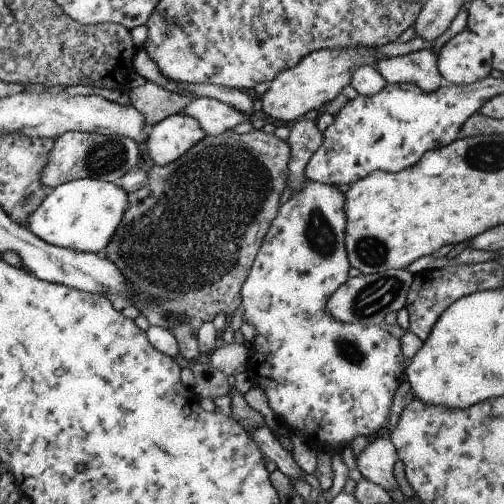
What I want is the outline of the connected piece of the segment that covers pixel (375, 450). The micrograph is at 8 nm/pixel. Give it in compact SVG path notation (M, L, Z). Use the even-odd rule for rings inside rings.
M385 433L372 437L355 458L357 469L362 476L384 487L388 492L394 485L398 486L393 475L393 466L398 460L397 450Z

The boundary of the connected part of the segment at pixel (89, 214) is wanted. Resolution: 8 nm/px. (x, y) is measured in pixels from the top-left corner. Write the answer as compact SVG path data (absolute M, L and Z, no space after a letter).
M86 177L50 189L44 202L29 218L27 228L51 245L103 255L129 207L130 193L117 183Z

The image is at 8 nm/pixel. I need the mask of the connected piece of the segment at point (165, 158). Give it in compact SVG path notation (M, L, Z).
M176 113L152 125L145 144L153 162L165 165L181 157L206 135L198 120Z

